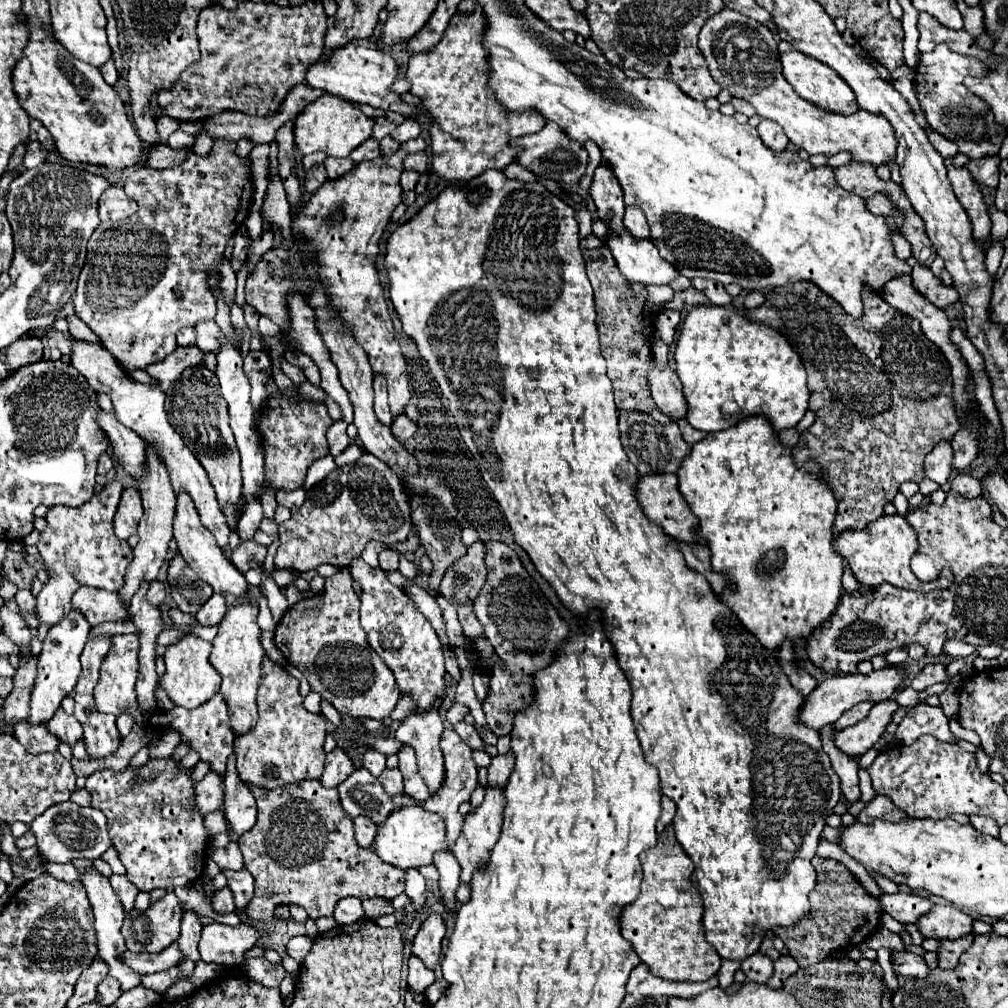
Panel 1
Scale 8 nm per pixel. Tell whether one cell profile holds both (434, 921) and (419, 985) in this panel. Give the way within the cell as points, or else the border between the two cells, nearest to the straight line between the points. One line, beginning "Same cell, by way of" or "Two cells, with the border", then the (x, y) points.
Two cells, with the border (413, 954), (415, 956), (418, 956), (426, 964), (426, 967), (429, 967), (431, 970), (434, 970)

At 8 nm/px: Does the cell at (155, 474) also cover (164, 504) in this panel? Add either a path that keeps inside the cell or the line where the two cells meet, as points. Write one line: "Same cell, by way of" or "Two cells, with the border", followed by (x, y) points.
Same cell, by way of (160, 500)

